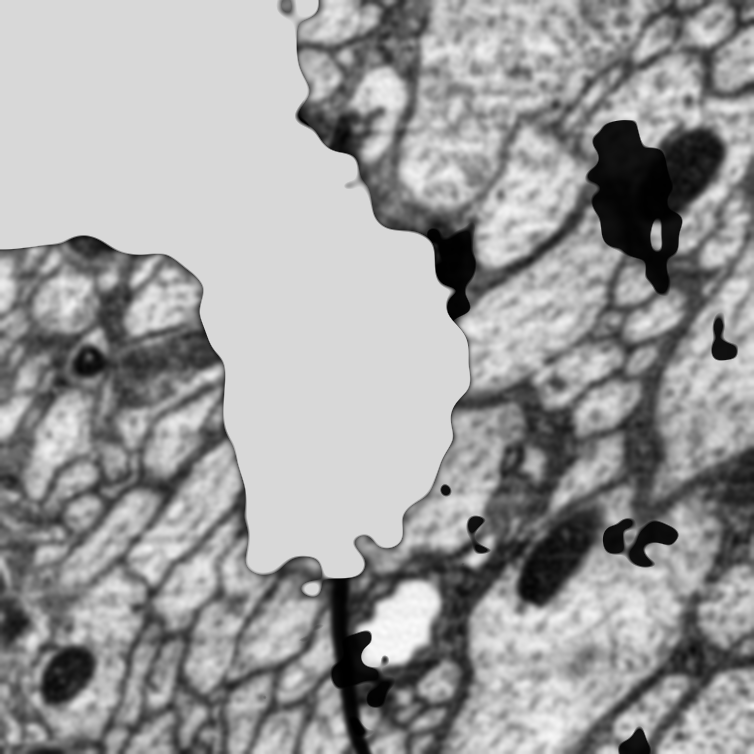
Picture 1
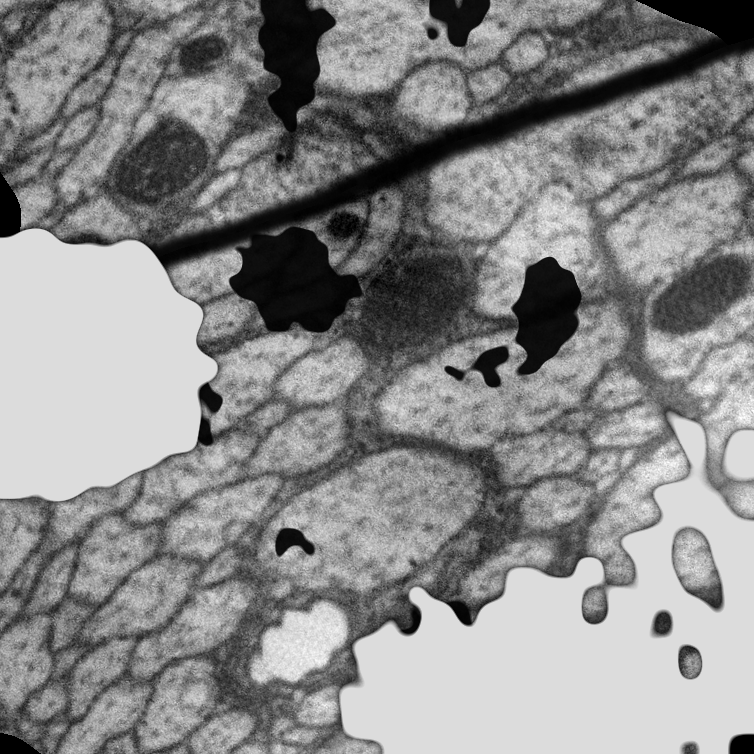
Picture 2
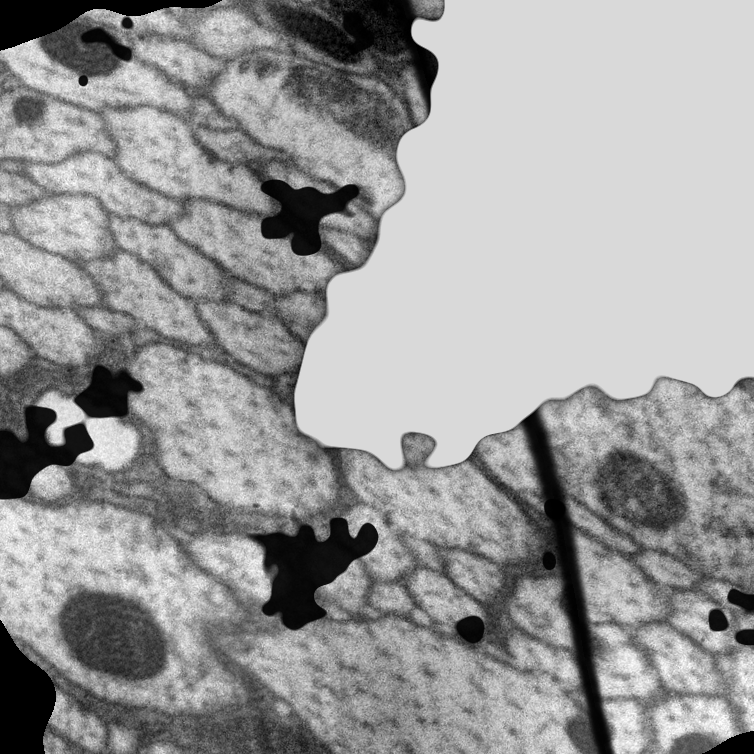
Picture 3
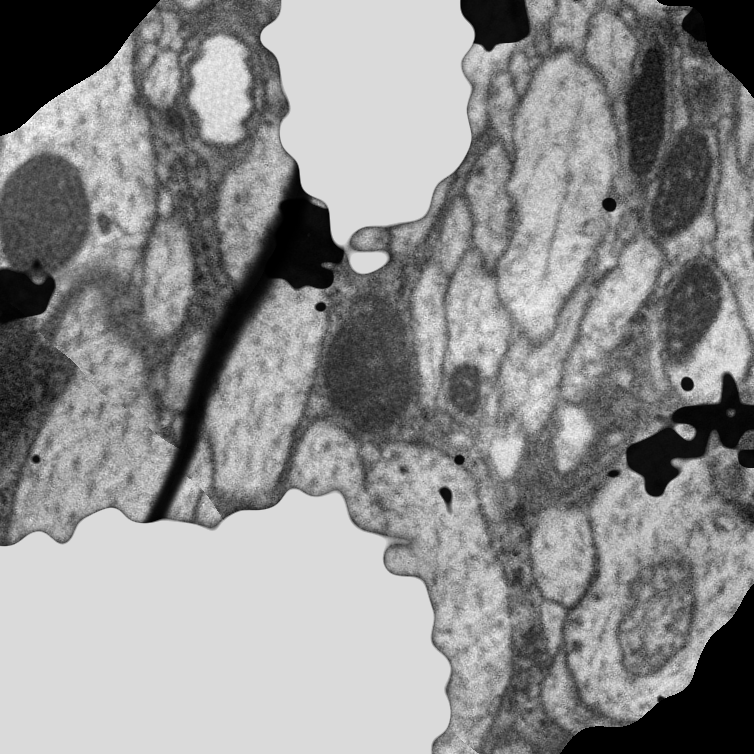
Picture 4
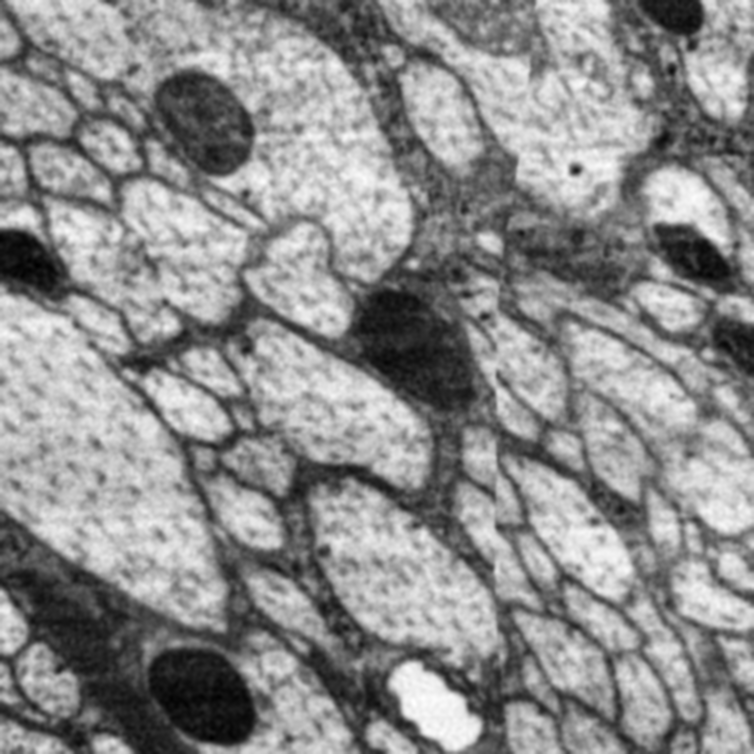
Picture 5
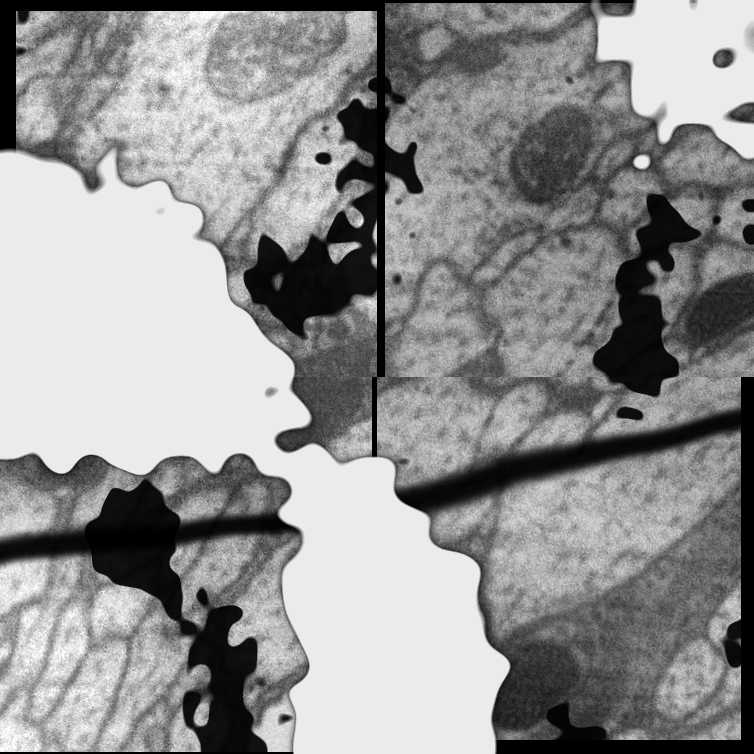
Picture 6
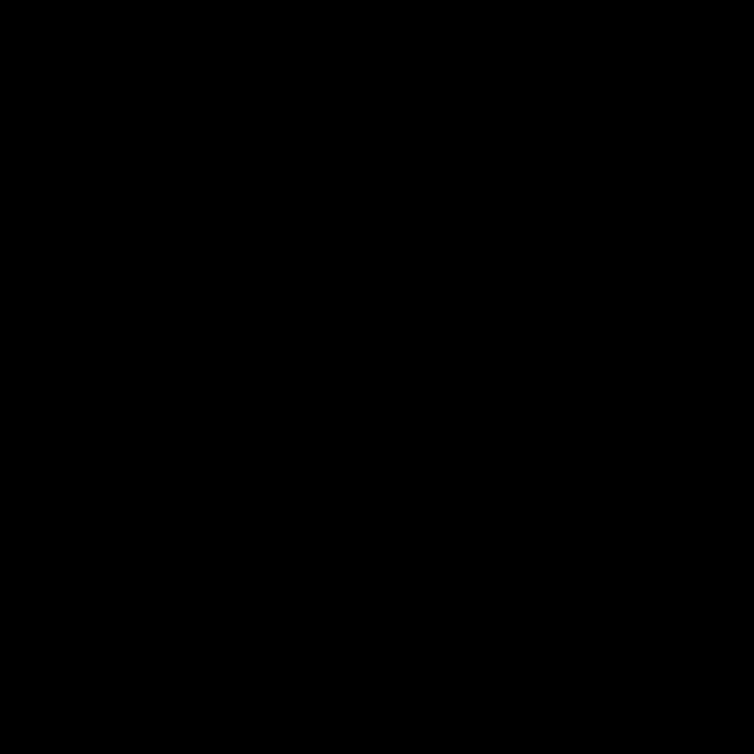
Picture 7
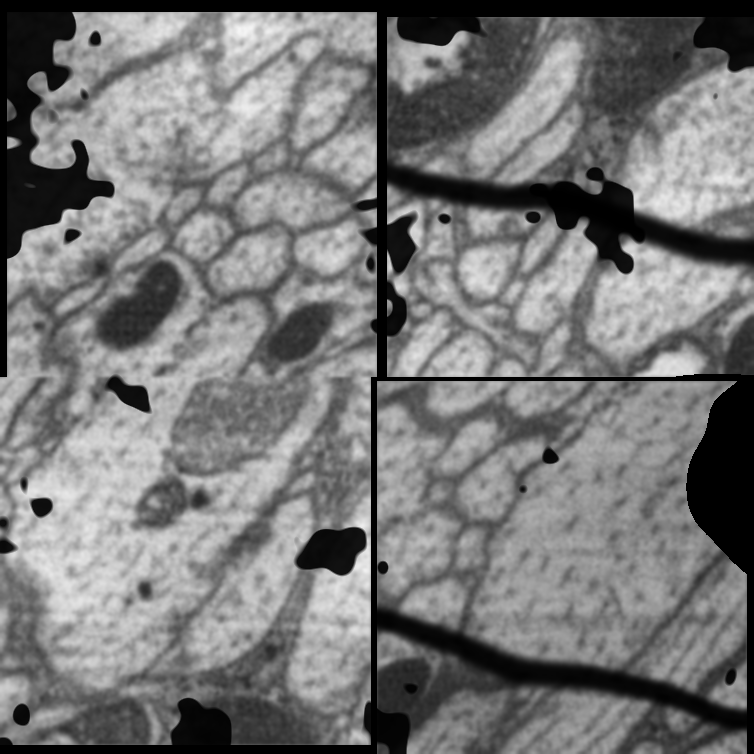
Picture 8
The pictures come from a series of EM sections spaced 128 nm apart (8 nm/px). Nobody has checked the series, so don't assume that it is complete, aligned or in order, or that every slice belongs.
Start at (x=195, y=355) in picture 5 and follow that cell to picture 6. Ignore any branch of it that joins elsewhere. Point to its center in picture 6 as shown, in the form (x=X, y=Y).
(x=515, y=413)

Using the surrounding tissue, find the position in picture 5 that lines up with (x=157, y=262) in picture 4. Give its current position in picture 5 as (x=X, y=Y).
(x=256, y=596)

